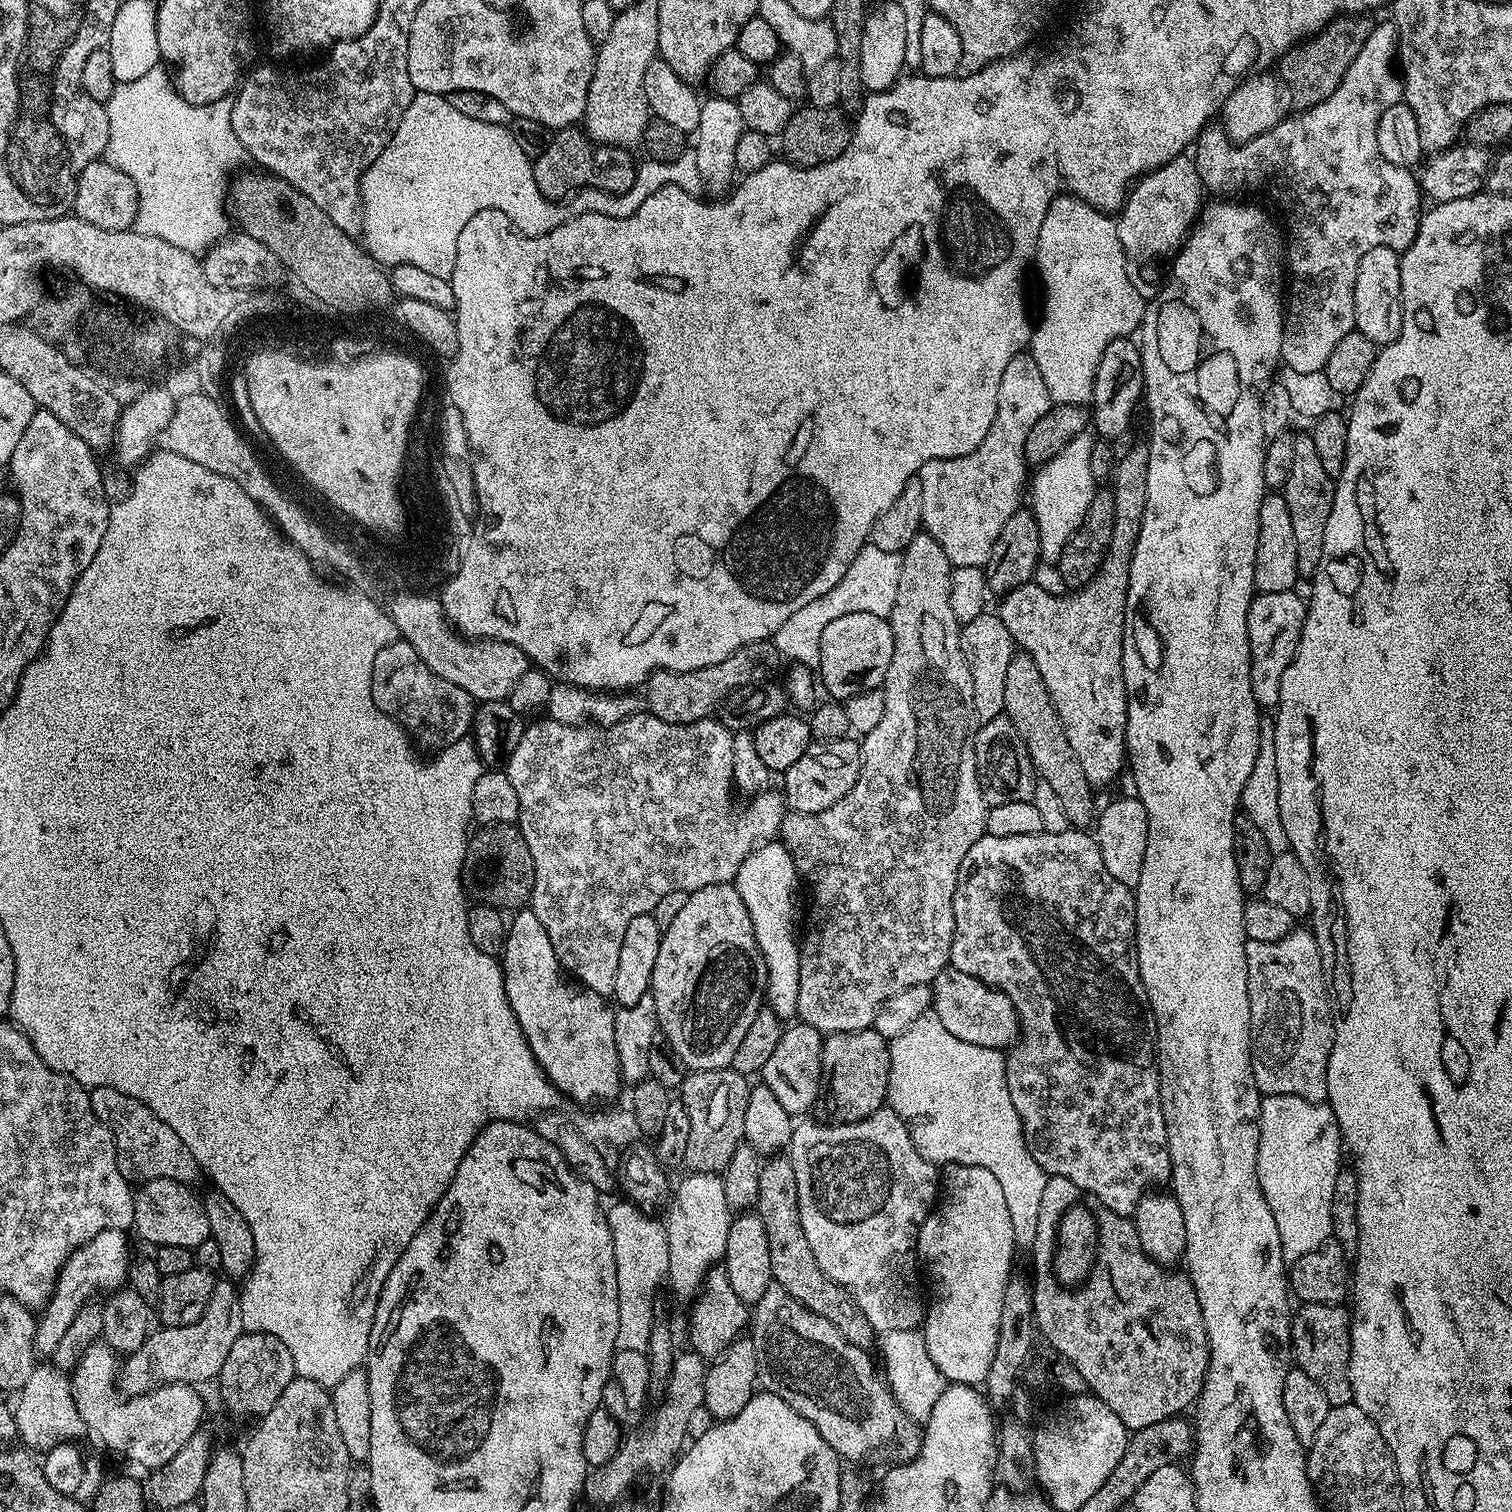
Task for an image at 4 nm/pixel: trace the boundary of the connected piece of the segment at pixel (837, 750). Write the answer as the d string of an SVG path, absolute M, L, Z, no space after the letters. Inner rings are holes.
M852 738L812 743L806 754L802 754L802 758L798 758L798 762L794 762L794 766L790 766L782 774L784 780L782 795L785 805L789 809L793 808L796 814L819 813L827 808L832 809L834 802L847 797L848 791L860 777L861 759L861 745Z

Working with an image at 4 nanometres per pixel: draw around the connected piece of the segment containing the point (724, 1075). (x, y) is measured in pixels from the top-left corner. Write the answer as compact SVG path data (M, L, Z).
M730 1066L692 1070L679 1085L684 1116L688 1119L688 1141L684 1144L684 1164L689 1173L723 1173L734 1150L744 1140L744 1119L750 1087L749 1077Z

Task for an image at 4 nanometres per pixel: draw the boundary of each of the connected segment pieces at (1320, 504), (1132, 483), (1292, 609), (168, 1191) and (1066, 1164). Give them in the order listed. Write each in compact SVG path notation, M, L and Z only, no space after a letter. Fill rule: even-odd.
M1297 435L1294 439L1294 466L1290 470L1290 478L1286 478L1282 495L1286 498L1286 506L1290 506L1300 578L1315 576L1318 562L1322 562L1322 542L1326 542L1326 522L1330 522L1335 493L1334 477L1326 474L1326 469L1322 467L1311 435Z
M1140 442L1112 467L1114 534L1110 534L1108 557L1086 587L1055 596L1029 582L1003 593L1001 600L1004 601L998 608L1000 620L1014 644L1037 663L1074 755L1093 786L1110 783L1126 768L1124 727L1128 699L1122 670L1124 611L1132 548L1138 542L1142 514L1146 514L1146 478L1150 478L1150 454L1147 443Z
M1296 590L1261 592L1253 595L1248 611L1248 637L1252 655L1250 686L1254 690L1256 703L1264 710L1272 710L1279 705L1282 674L1286 674L1286 666L1290 666L1290 662L1296 657L1306 611L1305 597L1303 600L1298 593Z
M149 1180L147 1184L139 1185L135 1193L134 1202L134 1232L137 1232L144 1240L149 1240L149 1245L155 1246L182 1246L193 1250L198 1246L198 1242L209 1239L208 1219L204 1209L203 1199L199 1195L192 1193L193 1189L187 1184L179 1184L176 1180Z
M1069 830L1066 832L1035 832L1034 834L1018 834L1010 838L998 838L987 834L980 837L974 846L962 858L962 866L958 874L958 882L954 890L954 938L952 939L951 967L962 970L962 974L970 974L978 978L987 988L996 988L999 992L1004 992L1010 1002L1014 1002L1014 1010L1020 1016L1020 1035L1015 1044L1012 1045L1006 1056L1006 1086L1010 1090L1010 1102L1014 1102L1014 1110L1018 1110L1018 1118L1024 1127L1024 1137L1028 1139L1028 1149L1032 1151L1034 1162L1042 1166L1042 1170L1049 1176L1058 1178L1070 1178L1074 1186L1078 1186L1089 1197L1097 1196L1099 1207L1114 1210L1120 1216L1131 1217L1135 1213L1138 1202L1159 1180L1167 1181L1172 1174L1172 1163L1168 1153L1168 1135L1166 1134L1166 1122L1162 1114L1162 1102L1160 1101L1160 1069L1158 1067L1158 1057L1156 1055L1156 1020L1152 1017L1152 1008L1148 1004L1148 995L1144 989L1144 983L1138 970L1136 961L1136 897L1133 889L1127 888L1110 870L1106 870L1106 862L1102 862L1100 847L1096 845L1095 835L1084 830Z

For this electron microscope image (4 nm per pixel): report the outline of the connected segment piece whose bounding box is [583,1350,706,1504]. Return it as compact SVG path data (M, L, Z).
M685 1350L681 1356L680 1353L673 1355L672 1369L663 1385L664 1397L653 1410L652 1421L629 1440L628 1437L621 1439L620 1448L614 1458L610 1458L610 1462L589 1471L588 1477L584 1479L583 1495L586 1500L588 1496L592 1504L616 1504L631 1490L632 1483L639 1476L644 1476L647 1472L663 1473L679 1457L689 1439L688 1427L692 1424L692 1415L696 1411L699 1413L704 1406L705 1371L706 1361L697 1352Z

